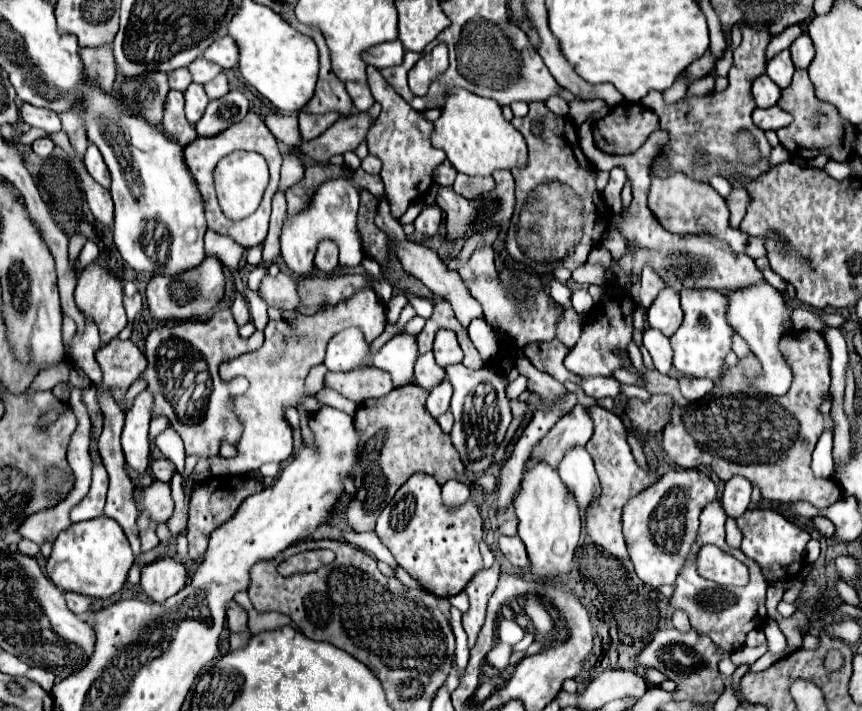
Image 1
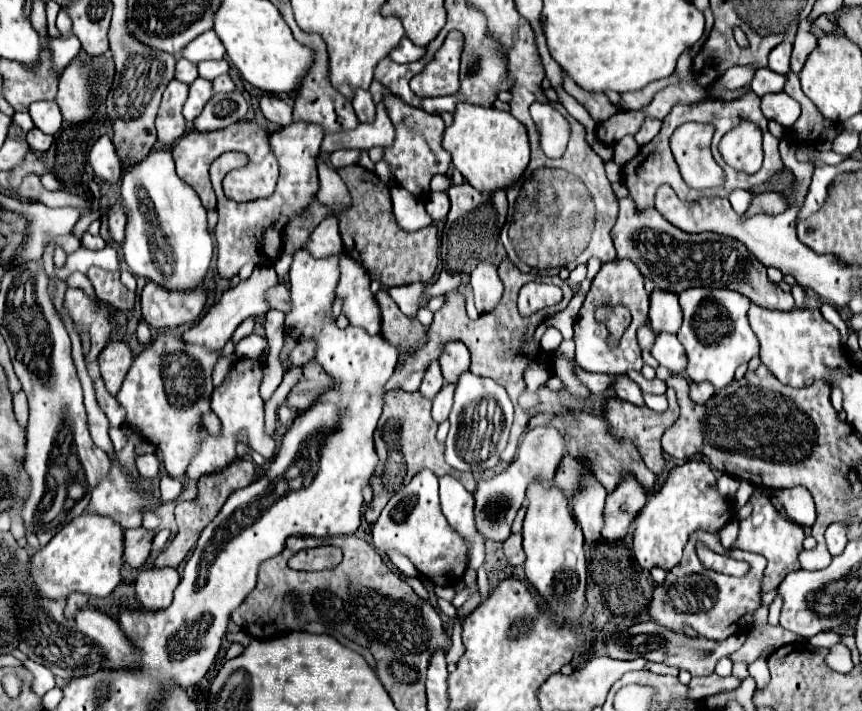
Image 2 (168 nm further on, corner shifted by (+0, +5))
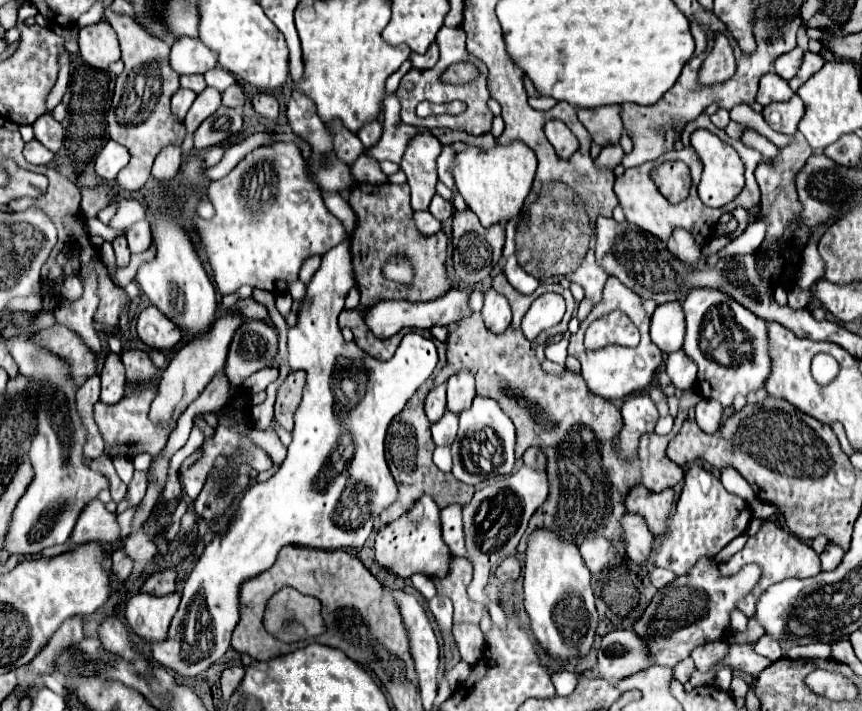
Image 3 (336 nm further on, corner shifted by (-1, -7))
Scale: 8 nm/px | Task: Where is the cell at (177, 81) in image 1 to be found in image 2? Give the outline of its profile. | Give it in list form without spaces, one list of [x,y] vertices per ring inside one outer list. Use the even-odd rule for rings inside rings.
[[[179,59],[177,61],[177,69],[175,69],[175,79],[183,81],[183,83],[193,83],[199,77],[197,67],[193,63],[189,63],[187,59]]]

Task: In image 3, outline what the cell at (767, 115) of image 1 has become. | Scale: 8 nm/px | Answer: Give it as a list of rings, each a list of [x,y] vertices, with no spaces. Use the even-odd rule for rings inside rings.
[[[794,95],[790,101],[784,103],[770,103],[762,111],[764,121],[778,133],[794,135],[798,129],[798,123],[804,115],[804,103],[798,95]]]

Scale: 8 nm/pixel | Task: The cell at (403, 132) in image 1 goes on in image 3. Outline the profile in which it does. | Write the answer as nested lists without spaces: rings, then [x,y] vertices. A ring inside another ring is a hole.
[[[420,129],[420,133],[410,139],[408,145],[410,147],[406,147],[400,169],[406,173],[408,185],[412,189],[412,209],[426,211],[436,193],[436,157],[442,151],[442,143],[430,131]]]

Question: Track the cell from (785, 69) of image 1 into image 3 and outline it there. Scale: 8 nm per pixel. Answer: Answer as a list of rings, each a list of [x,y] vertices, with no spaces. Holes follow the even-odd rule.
[[[800,47],[792,49],[790,53],[784,53],[782,57],[778,57],[778,59],[774,61],[774,73],[780,75],[782,79],[790,81],[790,79],[796,75],[796,71],[800,69],[802,55],[804,55],[804,51],[802,51]]]

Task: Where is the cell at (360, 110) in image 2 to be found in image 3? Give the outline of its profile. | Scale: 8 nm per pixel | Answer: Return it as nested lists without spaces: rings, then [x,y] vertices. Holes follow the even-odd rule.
[[[370,121],[358,131],[358,137],[364,143],[364,147],[372,147],[380,139],[380,135],[382,135],[382,125],[378,121]]]

